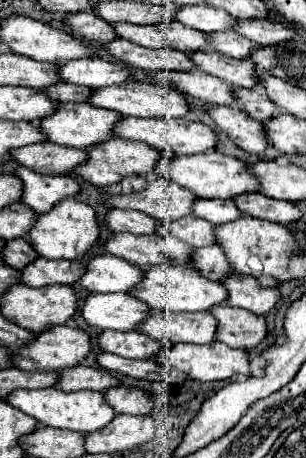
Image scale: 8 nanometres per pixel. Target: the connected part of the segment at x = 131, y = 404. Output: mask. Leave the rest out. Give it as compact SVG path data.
M112 386L104 390L104 400L118 414L148 414L154 406L154 402L142 390L126 386Z

